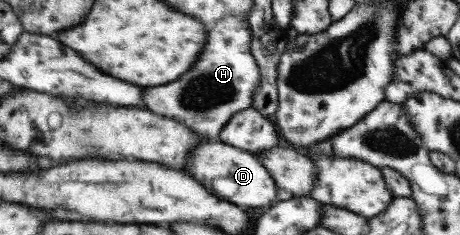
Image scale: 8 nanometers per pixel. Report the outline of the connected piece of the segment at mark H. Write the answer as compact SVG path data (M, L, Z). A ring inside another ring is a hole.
M227 16L209 31L203 53L185 75L166 86L144 90L146 106L151 112L188 125L194 133L210 141L220 142L221 133L232 117L253 107L255 92L262 80L261 68L251 46L249 19Z

